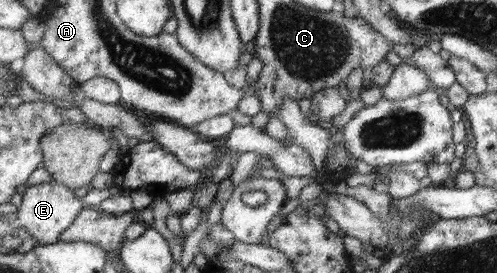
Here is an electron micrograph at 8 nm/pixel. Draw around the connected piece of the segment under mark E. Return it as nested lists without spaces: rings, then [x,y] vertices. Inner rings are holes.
[[[51,181],[47,184],[31,186],[23,192],[23,200],[18,206],[16,223],[36,238],[37,245],[35,246],[61,242],[62,232],[70,227],[75,219],[79,218],[77,214],[82,212],[85,202],[82,198],[78,198],[73,191],[66,185]]]

